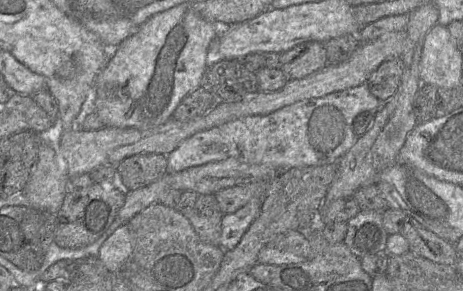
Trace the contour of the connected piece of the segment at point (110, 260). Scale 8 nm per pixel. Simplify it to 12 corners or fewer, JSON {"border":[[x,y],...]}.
{"border":[[128,224],[102,244],[97,258],[114,273],[130,256],[134,238]]}

